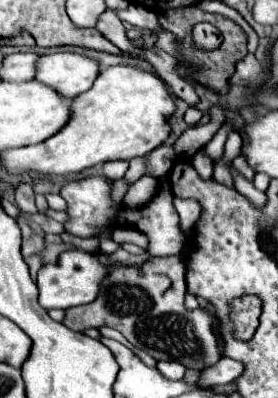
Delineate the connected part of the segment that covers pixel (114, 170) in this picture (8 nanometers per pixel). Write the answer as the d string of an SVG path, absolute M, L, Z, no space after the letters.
M116 160L116 162L106 162L106 164L104 164L104 168L102 168L104 176L106 176L108 180L112 180L112 182L120 180L120 178L124 176L124 172L126 172L126 170L128 170L128 162L126 162L126 160Z

